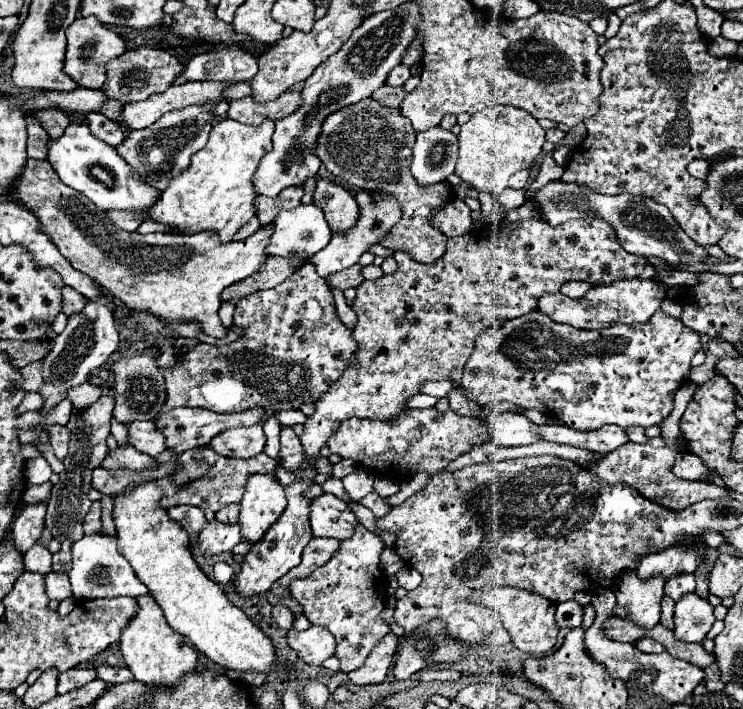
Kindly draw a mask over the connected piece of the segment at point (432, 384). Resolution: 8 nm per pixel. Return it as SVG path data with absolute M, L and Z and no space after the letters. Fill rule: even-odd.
M428 380L422 386L422 394L430 394L436 398L446 398L450 390L452 390L452 382L448 382L448 380Z

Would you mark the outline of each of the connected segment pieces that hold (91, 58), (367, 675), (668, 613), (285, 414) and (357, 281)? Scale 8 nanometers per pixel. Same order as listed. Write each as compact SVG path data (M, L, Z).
M94 16L88 18L76 18L70 28L66 30L66 58L64 58L64 72L74 78L80 86L84 88L102 88L106 82L106 74L104 74L104 64L112 58L118 58L122 52L126 50L124 40L108 30L106 26L102 26Z
M388 632L388 634L382 638L382 642L378 642L378 644L370 650L364 666L360 666L360 668L354 670L354 672L348 672L348 678L350 678L354 684L362 684L362 686L384 682L384 678L386 678L386 674L388 674L388 668L390 668L392 662L394 662L396 646L398 646L396 634L394 634L394 632Z
M664 596L664 598L662 598L660 624L662 624L662 626L666 626L668 630L674 630L674 622L672 622L672 618L674 618L674 600L672 600L672 598L668 598L668 596Z
M288 410L277 413L279 422L283 425L293 426L295 424L304 424L307 417L301 410Z
M356 264L356 266L350 266L350 268L344 268L336 274L332 274L332 278L328 280L334 288L340 288L340 290L346 290L346 288L358 288L364 278L362 278L362 266Z

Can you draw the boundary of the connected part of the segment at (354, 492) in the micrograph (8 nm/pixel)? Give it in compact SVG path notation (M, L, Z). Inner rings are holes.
M354 470L348 476L342 478L346 492L350 494L352 500L360 500L366 494L372 492L372 482L374 482L374 474L368 470Z

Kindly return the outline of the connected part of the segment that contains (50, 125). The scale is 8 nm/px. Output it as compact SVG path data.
M56 108L34 112L34 116L40 120L42 128L48 132L50 138L60 138L60 134L64 134L66 126L70 124L70 116L64 110L56 110Z

